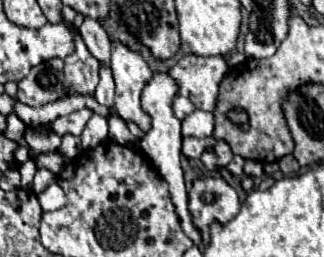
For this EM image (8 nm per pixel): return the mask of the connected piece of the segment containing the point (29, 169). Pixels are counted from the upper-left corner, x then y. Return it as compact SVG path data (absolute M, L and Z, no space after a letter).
M28 160L20 166L20 174L22 174L22 188L26 191L32 191L32 176L36 174L36 164L34 160Z

